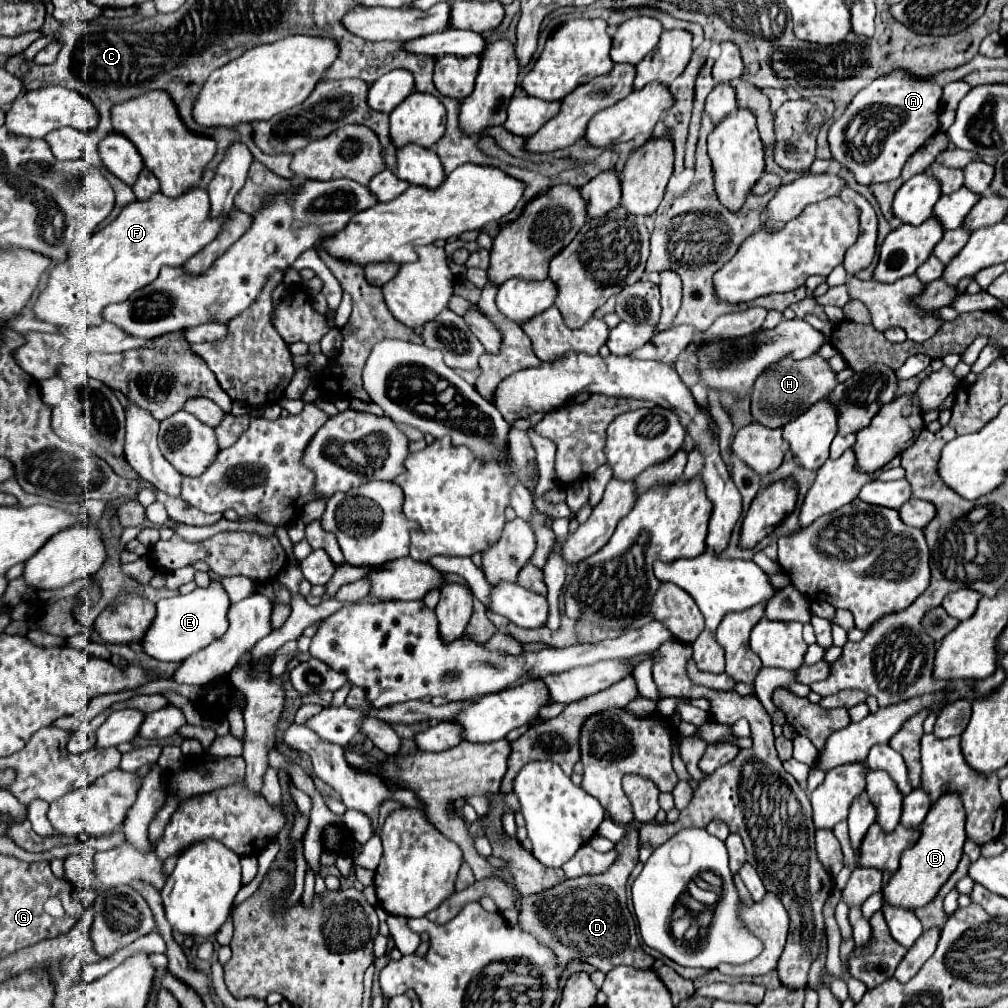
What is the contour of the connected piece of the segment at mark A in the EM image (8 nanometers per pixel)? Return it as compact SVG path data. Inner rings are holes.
M892 72L876 78L854 96L844 114L830 126L828 144L832 160L846 166L854 174L854 180L864 186L898 178L904 162L938 132L940 98L942 88L938 84L924 82L906 72ZM880 106L890 110L880 110ZM854 132L854 138L848 136Z

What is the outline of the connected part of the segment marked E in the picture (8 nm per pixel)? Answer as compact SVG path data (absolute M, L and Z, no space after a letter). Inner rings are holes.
M212 580L208 588L196 588L186 596L180 594L174 598L158 600L156 618L150 624L148 632L144 634L144 640L140 640L142 652L162 662L182 662L184 658L200 652L212 640L220 638L226 632L228 608L230 608L228 594L216 580Z

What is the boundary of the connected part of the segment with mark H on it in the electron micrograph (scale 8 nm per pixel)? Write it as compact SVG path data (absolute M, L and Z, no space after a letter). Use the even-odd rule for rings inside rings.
M812 354L804 360L792 360L786 356L784 360L780 360L780 364L766 368L756 378L756 384L752 388L752 418L764 424L766 428L786 426L790 420L804 414L812 404L826 398L836 384L838 382L836 382L834 370L818 354ZM784 406L790 406L790 408L784 408Z

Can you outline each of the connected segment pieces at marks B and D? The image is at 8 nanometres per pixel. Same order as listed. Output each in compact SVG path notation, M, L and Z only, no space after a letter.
M940 796L940 800L932 804L928 816L922 822L920 840L902 854L900 868L896 874L892 874L890 882L882 890L886 902L914 910L916 906L928 904L936 896L940 886L950 878L962 858L962 846L966 840L964 816L964 806L960 804L958 796Z
M628 826L628 836L618 842L616 848L620 850L620 858L606 874L566 880L542 894L526 896L520 902L518 926L550 946L562 966L568 964L568 960L582 960L606 974L616 966L648 970L654 964L654 958L642 950L636 938L636 922L626 906L626 880L638 862L638 830Z

